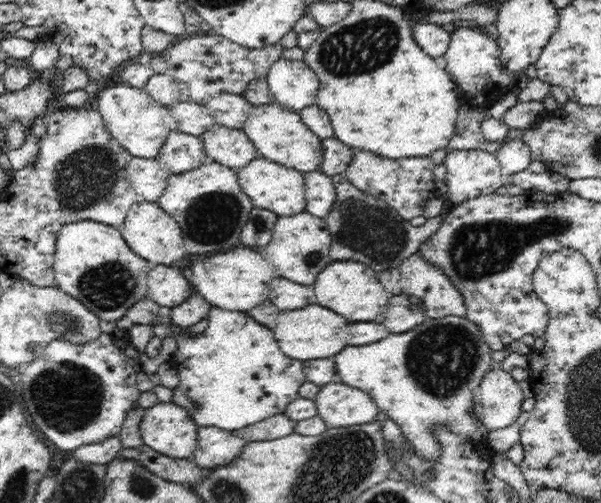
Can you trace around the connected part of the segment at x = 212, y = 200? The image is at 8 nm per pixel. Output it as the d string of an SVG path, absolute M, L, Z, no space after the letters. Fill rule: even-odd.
M215 161L175 174L169 173L163 194L157 204L179 223L187 253L207 254L235 249L241 243L241 230L249 220L253 203L237 184L236 170Z

